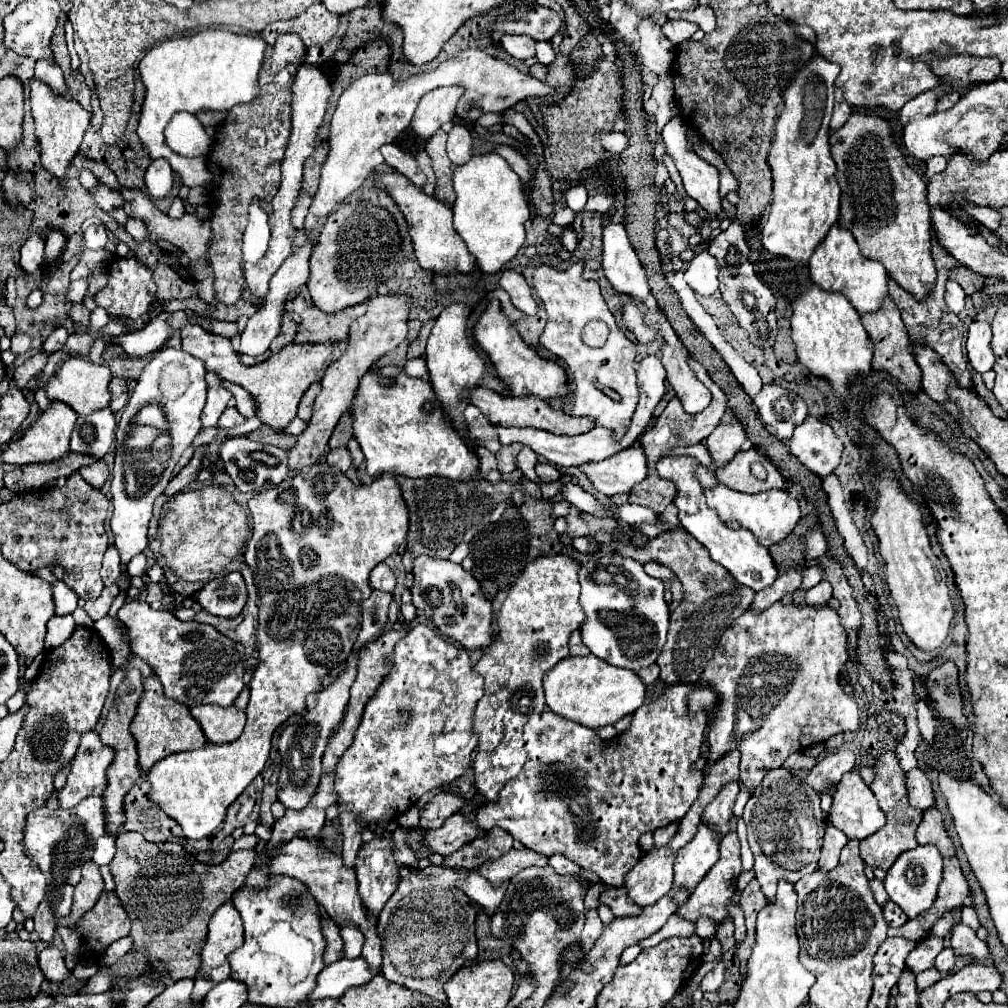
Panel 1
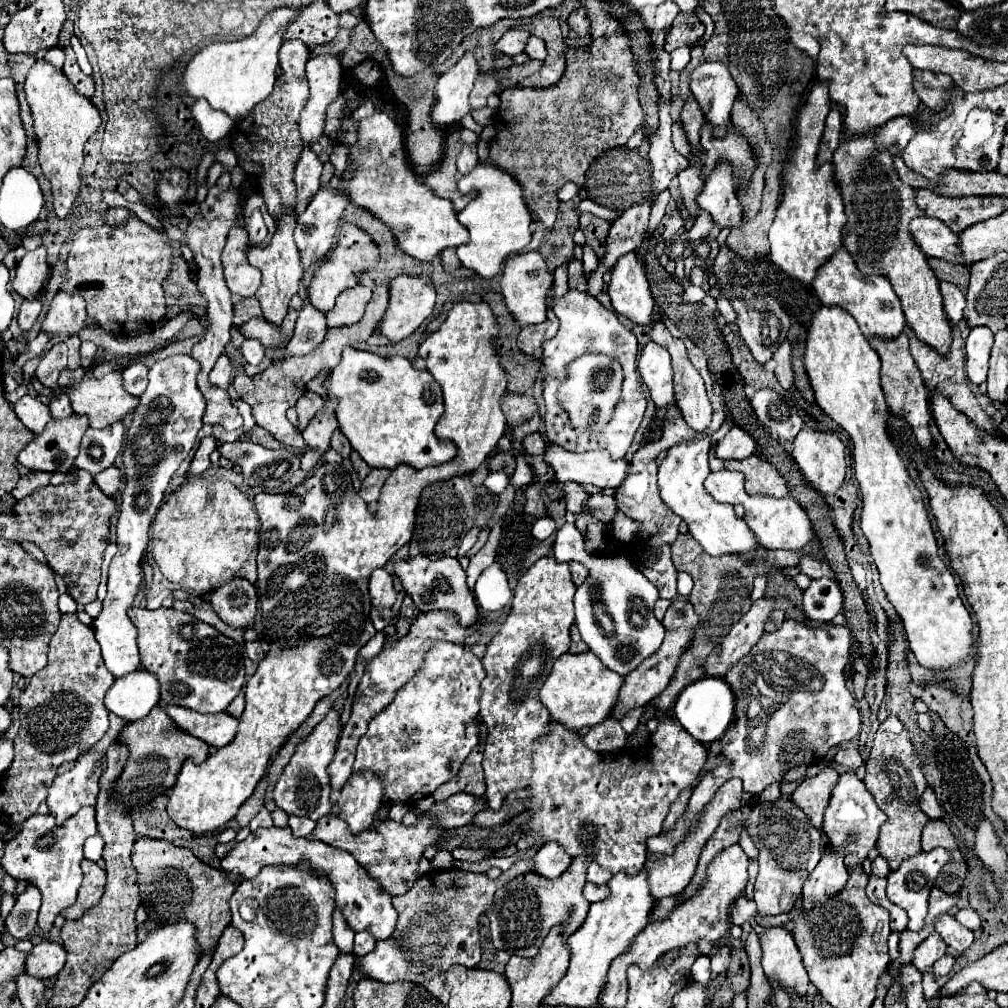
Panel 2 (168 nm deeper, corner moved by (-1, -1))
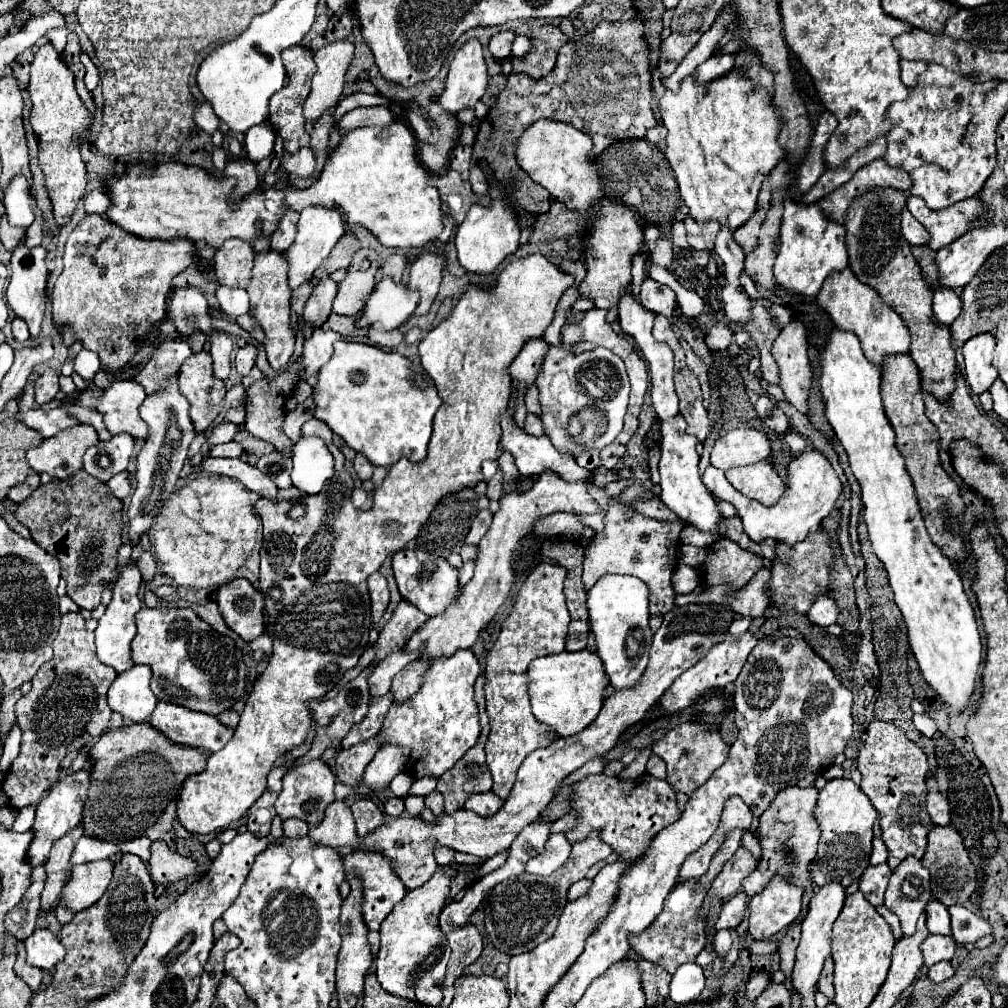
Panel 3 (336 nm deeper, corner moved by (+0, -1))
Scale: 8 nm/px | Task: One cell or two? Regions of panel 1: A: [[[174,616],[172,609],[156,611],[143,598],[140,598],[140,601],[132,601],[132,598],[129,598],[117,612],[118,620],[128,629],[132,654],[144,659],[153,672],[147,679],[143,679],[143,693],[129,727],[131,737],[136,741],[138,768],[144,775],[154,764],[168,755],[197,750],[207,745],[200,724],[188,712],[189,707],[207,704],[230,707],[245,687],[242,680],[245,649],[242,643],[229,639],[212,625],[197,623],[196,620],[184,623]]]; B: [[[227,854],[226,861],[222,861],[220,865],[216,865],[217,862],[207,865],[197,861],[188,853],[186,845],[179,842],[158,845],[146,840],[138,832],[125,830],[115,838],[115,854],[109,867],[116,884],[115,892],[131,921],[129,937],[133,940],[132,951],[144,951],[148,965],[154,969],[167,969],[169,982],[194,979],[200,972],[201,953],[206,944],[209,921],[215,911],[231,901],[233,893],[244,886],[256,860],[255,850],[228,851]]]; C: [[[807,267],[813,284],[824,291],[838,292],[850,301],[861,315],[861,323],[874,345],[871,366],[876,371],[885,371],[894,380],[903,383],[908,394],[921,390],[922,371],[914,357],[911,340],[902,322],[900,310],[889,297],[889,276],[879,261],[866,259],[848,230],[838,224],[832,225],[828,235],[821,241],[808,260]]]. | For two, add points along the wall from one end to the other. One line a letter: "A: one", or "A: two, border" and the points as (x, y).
A: two, border (153, 674), (159, 680), (162, 692), (167, 697), (174, 698), (188, 707)
B: one
C: two, border (888, 296), (876, 312), (868, 312), (861, 316)

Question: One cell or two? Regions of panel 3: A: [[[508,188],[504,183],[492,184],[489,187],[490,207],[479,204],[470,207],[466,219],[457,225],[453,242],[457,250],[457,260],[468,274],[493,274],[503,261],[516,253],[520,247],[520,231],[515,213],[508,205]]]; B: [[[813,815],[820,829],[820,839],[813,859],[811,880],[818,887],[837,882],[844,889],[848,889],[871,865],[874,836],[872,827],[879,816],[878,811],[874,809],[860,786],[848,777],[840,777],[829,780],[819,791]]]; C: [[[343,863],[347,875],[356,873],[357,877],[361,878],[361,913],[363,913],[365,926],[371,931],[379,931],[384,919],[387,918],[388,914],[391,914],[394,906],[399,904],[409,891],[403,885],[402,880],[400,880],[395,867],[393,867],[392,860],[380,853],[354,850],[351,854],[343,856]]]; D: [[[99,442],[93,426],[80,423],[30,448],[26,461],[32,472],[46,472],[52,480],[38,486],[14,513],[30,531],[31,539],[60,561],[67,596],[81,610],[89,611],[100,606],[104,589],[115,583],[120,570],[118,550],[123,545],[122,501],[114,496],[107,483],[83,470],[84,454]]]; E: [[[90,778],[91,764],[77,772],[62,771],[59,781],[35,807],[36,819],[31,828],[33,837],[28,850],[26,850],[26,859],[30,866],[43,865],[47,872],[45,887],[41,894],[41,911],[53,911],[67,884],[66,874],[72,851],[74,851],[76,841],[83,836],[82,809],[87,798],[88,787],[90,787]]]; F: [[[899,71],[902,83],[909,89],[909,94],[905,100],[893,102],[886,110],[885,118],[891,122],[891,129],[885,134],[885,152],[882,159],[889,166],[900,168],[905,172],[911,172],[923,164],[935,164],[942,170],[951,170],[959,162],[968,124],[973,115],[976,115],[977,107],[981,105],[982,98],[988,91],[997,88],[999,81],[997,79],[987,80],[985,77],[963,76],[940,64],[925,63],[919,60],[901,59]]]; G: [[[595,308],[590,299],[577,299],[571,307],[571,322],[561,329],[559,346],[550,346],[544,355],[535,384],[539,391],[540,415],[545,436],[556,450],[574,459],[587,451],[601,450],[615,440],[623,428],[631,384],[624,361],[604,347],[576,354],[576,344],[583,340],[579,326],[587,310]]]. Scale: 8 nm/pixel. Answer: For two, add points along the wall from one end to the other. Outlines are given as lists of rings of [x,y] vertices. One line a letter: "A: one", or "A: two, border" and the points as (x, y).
A: one
B: one
C: one
D: two, border (82, 469), (66, 479), (52, 479)
E: two, border (80, 825), (69, 829), (54, 843), (43, 865)
F: two, border (927, 63), (917, 76), (916, 83), (908, 88)
G: one

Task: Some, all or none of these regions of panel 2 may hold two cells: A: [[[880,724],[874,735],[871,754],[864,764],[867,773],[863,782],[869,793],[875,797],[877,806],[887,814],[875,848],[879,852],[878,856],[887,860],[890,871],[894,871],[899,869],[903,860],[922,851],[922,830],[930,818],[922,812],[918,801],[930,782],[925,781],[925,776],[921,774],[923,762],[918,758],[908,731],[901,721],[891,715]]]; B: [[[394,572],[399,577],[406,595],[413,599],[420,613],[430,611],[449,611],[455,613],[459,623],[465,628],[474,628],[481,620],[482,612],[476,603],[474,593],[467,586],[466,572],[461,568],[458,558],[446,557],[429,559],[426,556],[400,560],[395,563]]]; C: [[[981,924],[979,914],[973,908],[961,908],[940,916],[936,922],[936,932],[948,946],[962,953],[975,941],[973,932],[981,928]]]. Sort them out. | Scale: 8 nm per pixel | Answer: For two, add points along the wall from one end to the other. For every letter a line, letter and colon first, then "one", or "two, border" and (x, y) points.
A: one
B: one
C: two, border (952, 913), (962, 925), (973, 931)

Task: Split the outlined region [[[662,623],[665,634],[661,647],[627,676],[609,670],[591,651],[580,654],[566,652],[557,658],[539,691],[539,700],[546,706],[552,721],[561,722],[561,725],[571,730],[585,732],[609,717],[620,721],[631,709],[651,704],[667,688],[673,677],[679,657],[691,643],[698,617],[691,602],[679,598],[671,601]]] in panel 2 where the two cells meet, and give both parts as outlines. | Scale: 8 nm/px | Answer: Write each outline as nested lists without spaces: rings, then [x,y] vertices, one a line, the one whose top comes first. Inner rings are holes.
[[[679,598],[671,601],[671,606],[667,608],[662,623],[665,634],[663,643],[661,643],[657,653],[645,658],[645,661],[641,662],[637,669],[624,676],[625,682],[620,690],[620,698],[612,714],[612,718],[617,721],[623,719],[631,709],[651,704],[652,700],[667,688],[673,673],[675,673],[679,657],[691,643],[694,628],[698,624],[698,617],[691,602],[688,599]]]
[[[566,652],[553,663],[549,677],[539,691],[539,700],[546,706],[552,721],[561,722],[571,730],[585,732],[612,717],[624,682],[624,676],[609,670],[593,652]]]

